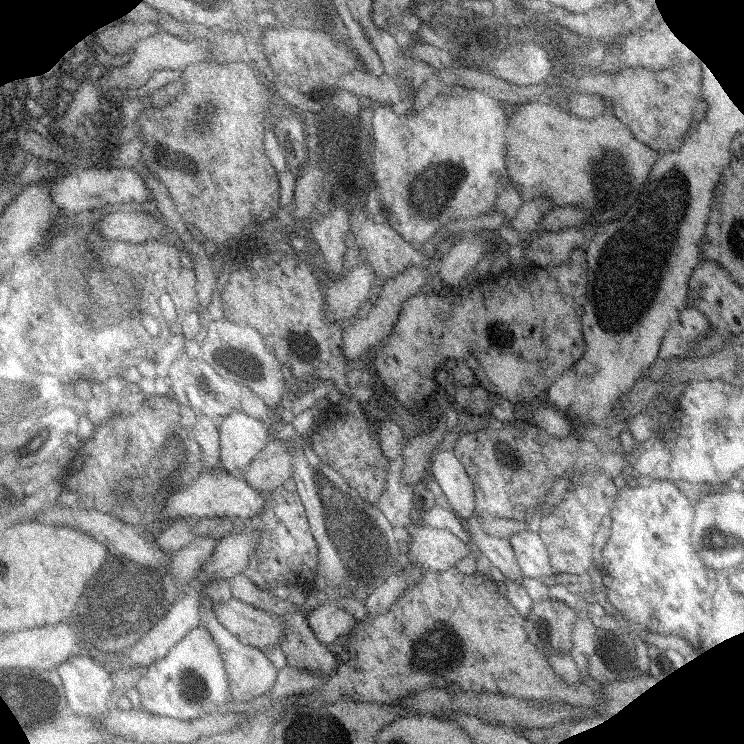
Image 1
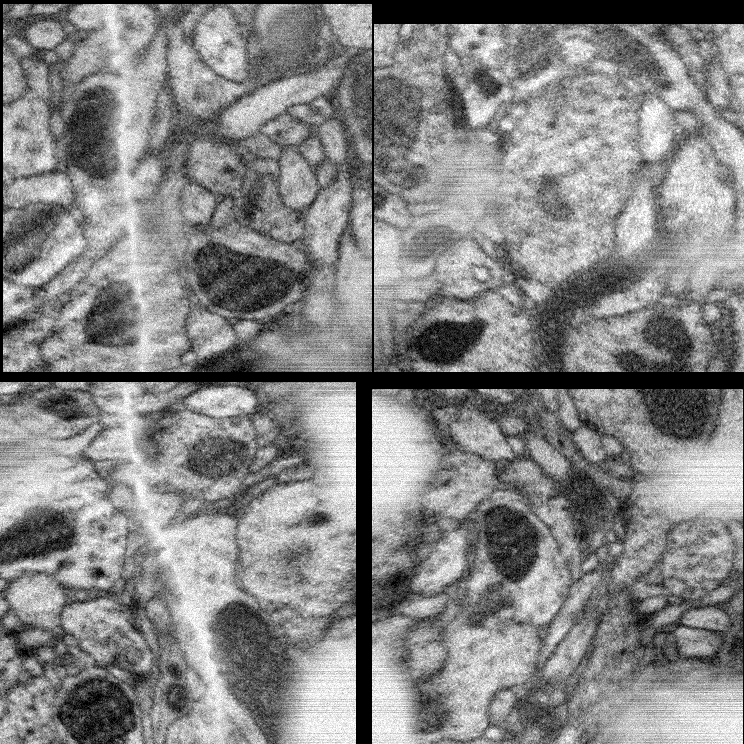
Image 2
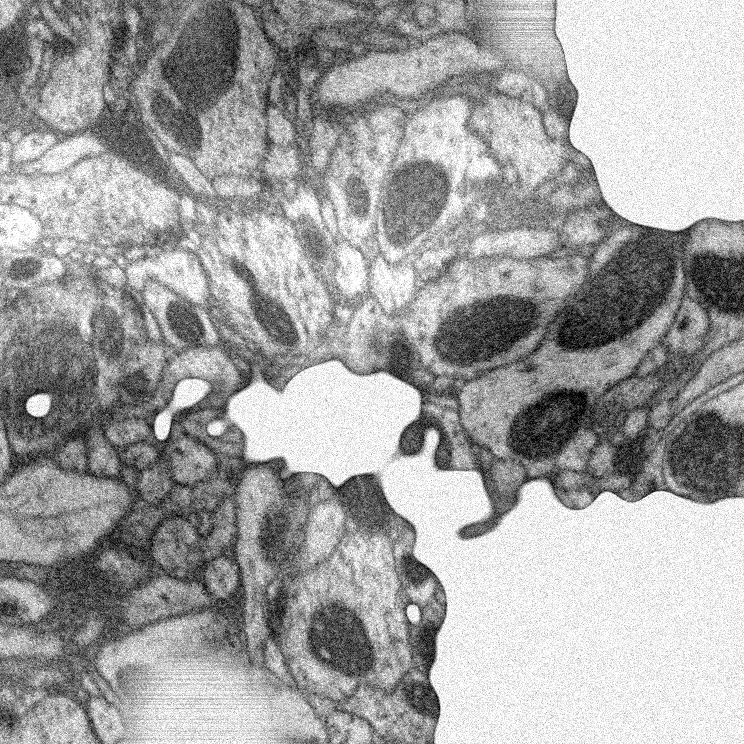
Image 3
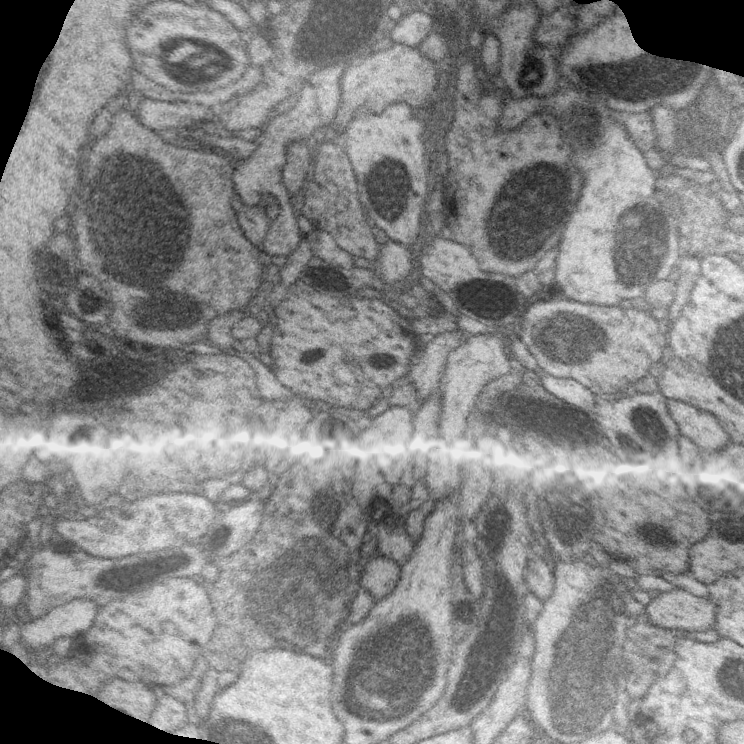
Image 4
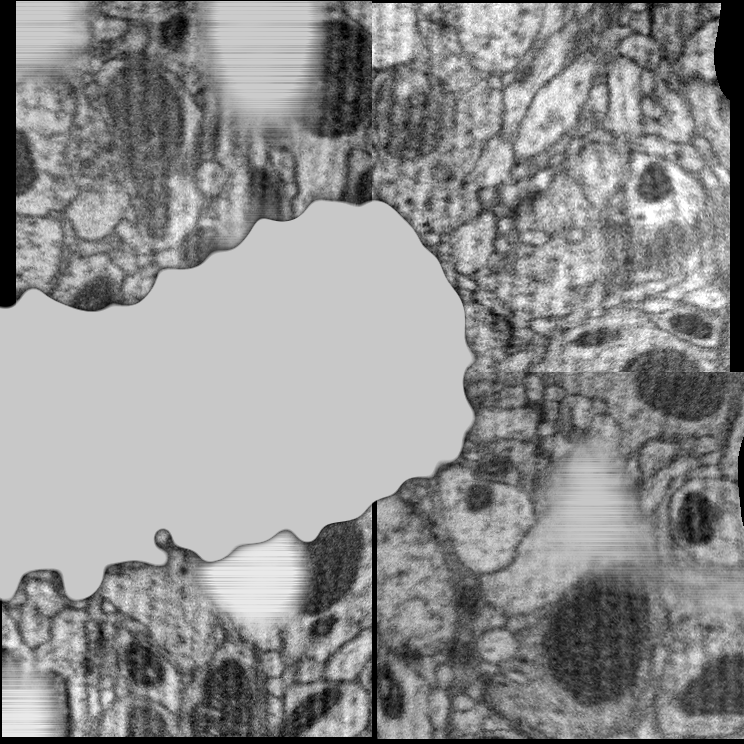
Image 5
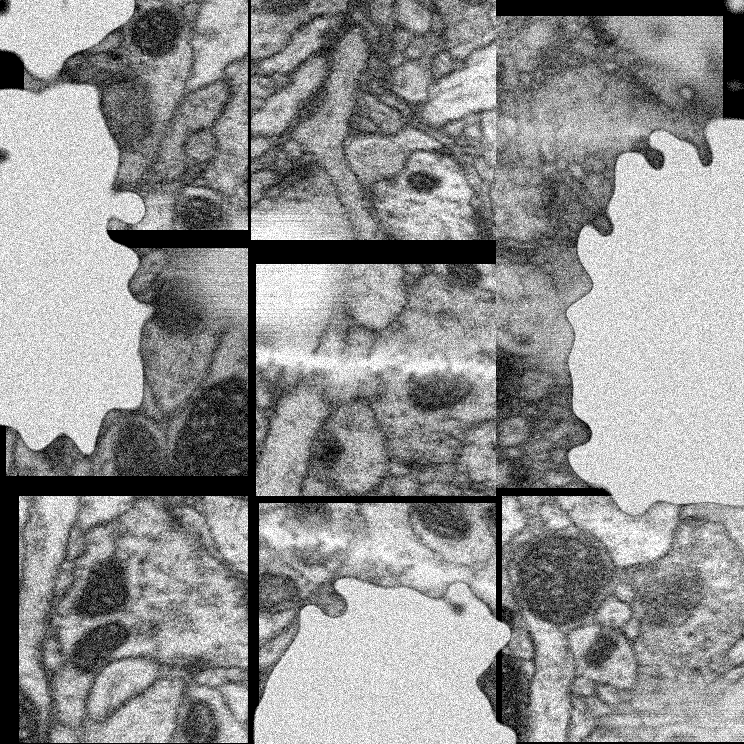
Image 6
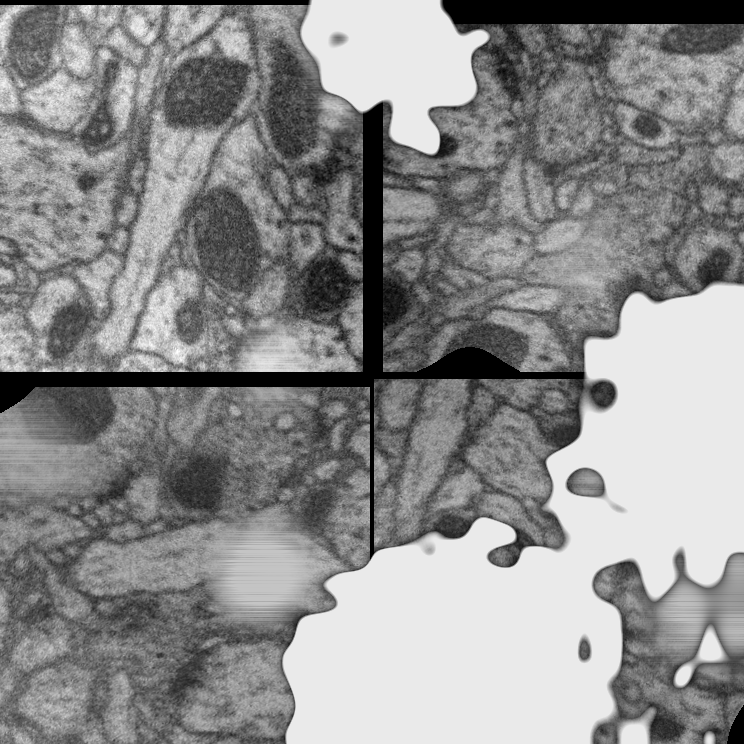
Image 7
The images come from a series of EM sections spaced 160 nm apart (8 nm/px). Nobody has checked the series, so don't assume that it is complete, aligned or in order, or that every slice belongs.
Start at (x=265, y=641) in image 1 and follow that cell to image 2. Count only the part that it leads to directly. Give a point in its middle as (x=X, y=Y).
(x=247, y=118)

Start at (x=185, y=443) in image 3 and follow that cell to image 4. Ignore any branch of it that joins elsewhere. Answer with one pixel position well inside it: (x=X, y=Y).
(x=442, y=473)

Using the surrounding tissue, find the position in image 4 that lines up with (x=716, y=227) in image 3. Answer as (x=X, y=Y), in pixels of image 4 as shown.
(x=620, y=35)

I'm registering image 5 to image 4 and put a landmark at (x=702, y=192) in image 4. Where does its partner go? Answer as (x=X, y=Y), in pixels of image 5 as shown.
(x=186, y=635)

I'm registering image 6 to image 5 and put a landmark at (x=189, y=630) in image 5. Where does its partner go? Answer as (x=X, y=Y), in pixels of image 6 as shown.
(x=189, y=349)

